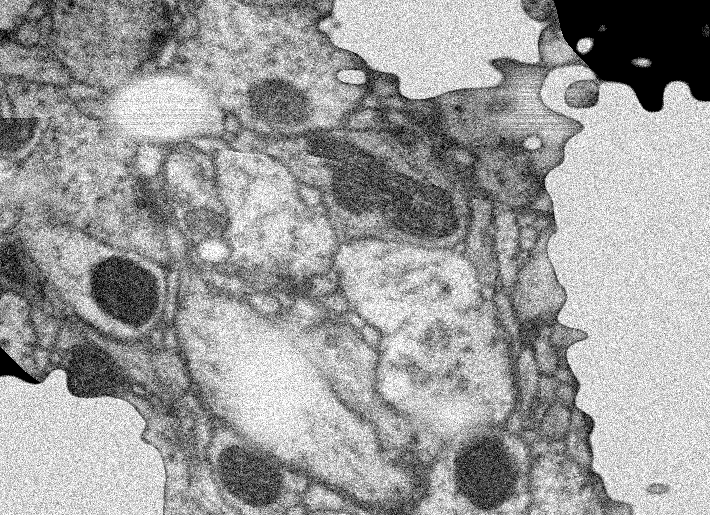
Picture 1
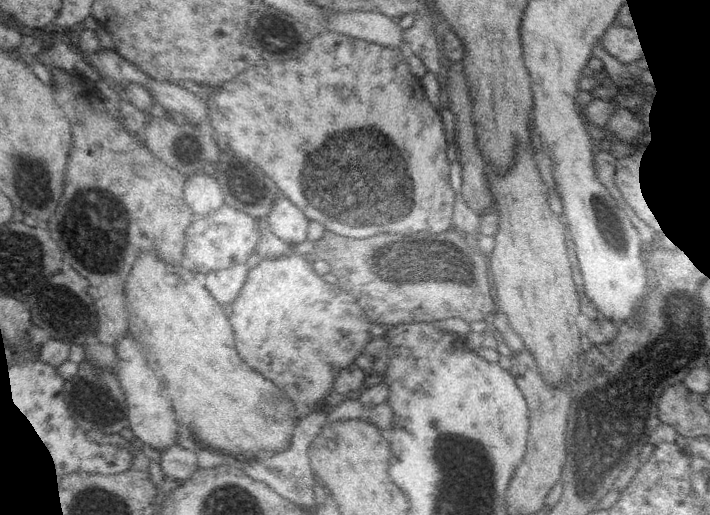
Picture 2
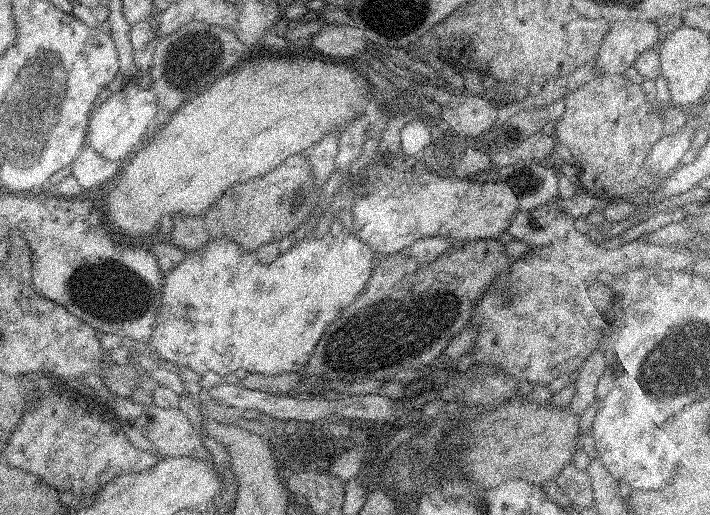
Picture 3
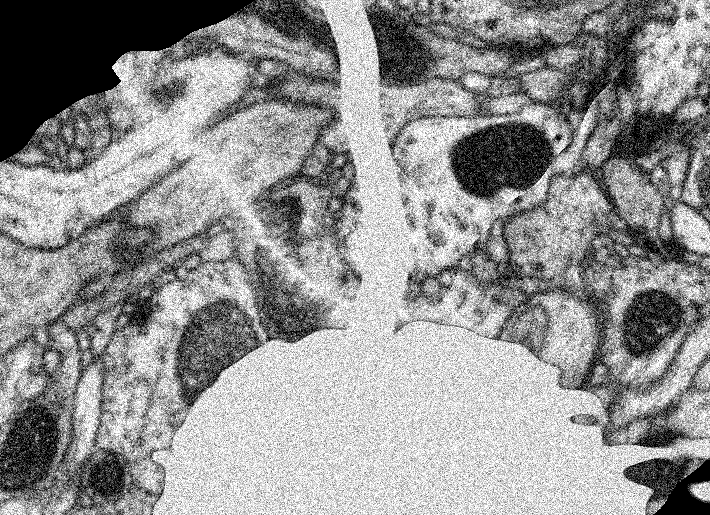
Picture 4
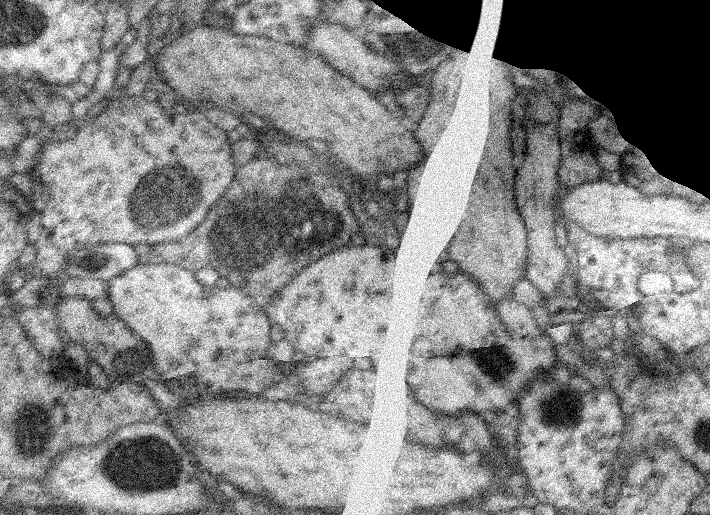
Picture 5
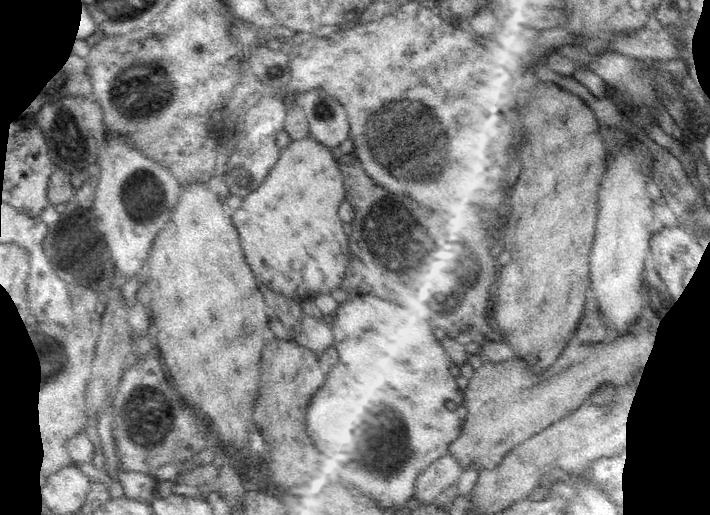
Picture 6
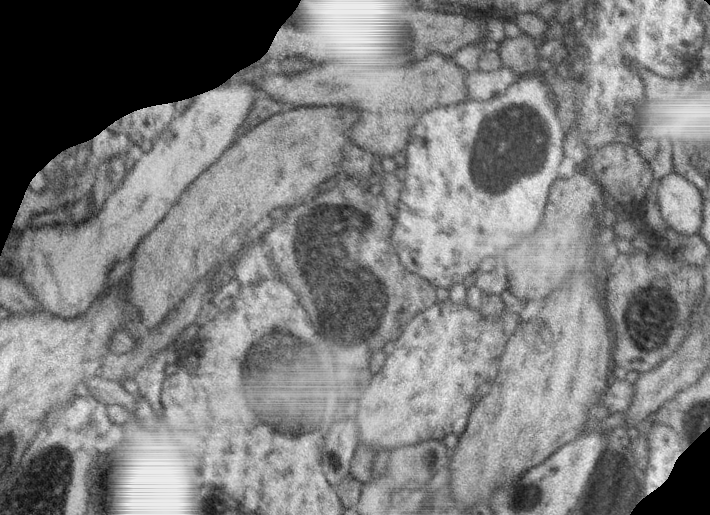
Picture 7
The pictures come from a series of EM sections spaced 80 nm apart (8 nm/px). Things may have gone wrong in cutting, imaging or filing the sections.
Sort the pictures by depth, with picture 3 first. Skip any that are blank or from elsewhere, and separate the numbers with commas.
3, 1, 5, 6, 7, 4, 2

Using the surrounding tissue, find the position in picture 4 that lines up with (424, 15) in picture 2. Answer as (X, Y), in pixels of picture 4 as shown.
(74, 333)

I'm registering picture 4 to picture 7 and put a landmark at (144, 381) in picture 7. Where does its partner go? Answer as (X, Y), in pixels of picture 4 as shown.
(97, 329)

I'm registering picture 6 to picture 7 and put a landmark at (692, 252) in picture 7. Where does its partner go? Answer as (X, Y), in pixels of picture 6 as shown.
(145, 492)

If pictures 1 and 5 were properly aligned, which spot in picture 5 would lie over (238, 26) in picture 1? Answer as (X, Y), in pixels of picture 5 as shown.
(82, 163)

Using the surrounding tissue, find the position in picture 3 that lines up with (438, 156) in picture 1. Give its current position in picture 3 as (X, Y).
(371, 409)

